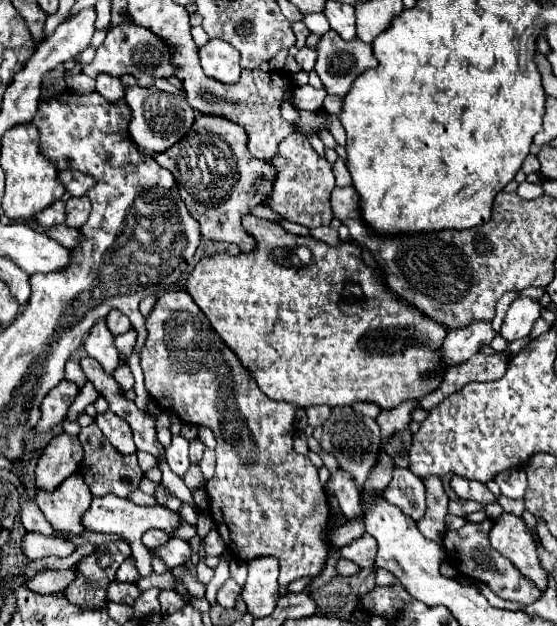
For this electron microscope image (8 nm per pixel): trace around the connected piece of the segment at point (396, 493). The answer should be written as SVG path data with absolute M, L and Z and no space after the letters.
M396 469L392 483L388 485L384 499L396 505L404 515L420 521L426 513L426 497L424 497L424 483L418 479L410 469Z

